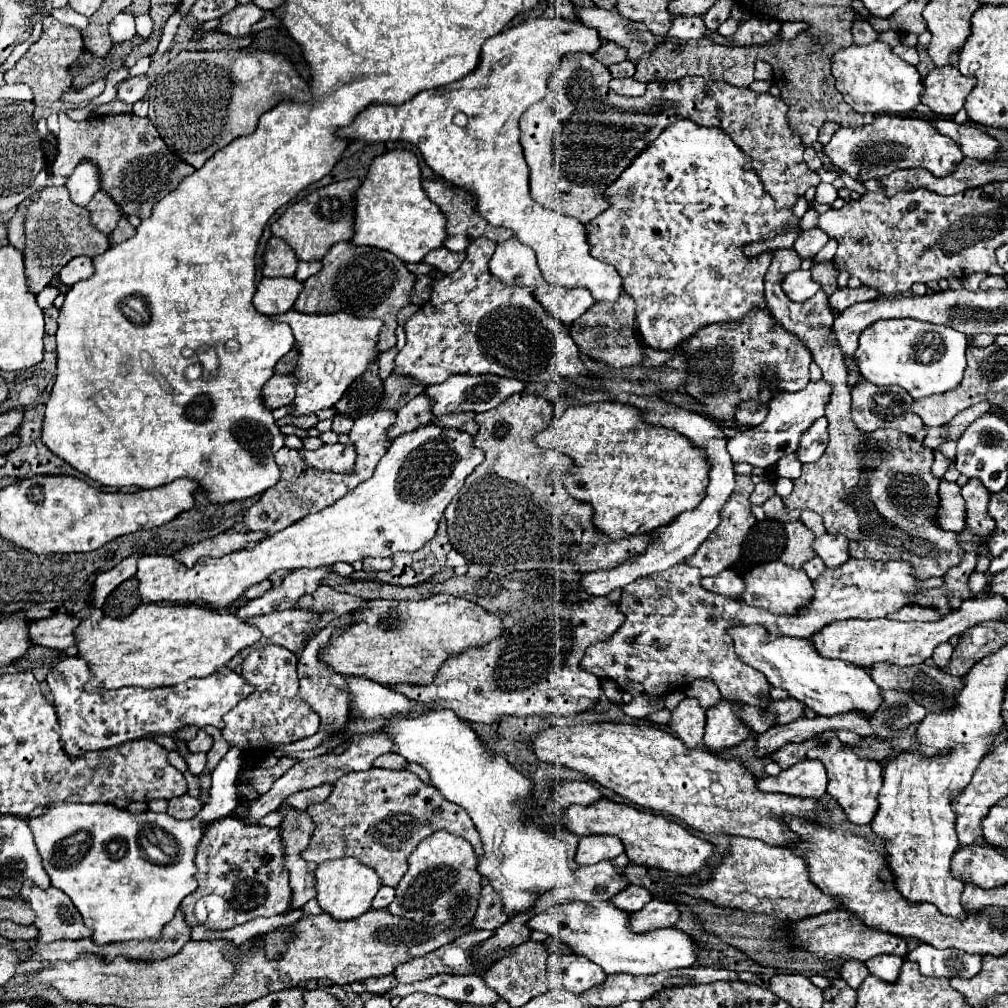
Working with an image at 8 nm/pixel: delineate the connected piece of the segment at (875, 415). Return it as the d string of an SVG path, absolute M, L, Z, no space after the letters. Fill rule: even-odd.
M868 381L858 385L858 389L852 389L852 421L860 431L876 431L876 429L898 429L906 435L916 435L920 429L924 429L922 421L910 413L912 397L902 387L876 387Z

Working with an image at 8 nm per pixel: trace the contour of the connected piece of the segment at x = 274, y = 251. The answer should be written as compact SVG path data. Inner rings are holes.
M272 237L266 243L262 275L264 277L294 277L296 267L298 267L298 259L294 251L284 241Z

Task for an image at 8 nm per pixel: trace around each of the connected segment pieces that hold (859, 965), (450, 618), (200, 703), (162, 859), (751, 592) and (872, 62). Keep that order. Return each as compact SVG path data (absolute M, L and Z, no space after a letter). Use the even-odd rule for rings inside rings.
M846 961L842 965L842 969L840 969L842 981L846 981L852 989L856 989L864 981L866 975L870 975L870 973L868 973L868 969L866 969L866 965L862 961Z
M436 595L422 601L372 599L364 609L354 613L350 625L334 629L328 645L320 649L318 659L340 675L366 677L380 685L424 685L434 679L448 657L468 647L482 647L498 635L502 635L502 621L466 599L452 595ZM394 609L402 609L400 627L392 627L390 623L390 611Z
M66 657L48 673L46 679L54 693L54 707L60 719L64 749L68 755L76 757L150 735L174 735L178 729L188 725L196 725L198 729L212 725L222 731L224 715L244 697L254 693L254 687L226 665L204 679L188 679L186 683L158 689L120 687L114 691L100 689L98 693L86 693L84 683L88 679L90 669L80 657Z
M230 749L222 761L212 771L212 787L208 801L202 811L190 821L178 821L168 813L130 813L126 809L118 809L110 803L52 803L48 811L36 819L28 819L28 825L34 833L44 871L48 873L54 887L64 891L74 907L82 913L84 925L94 931L92 939L98 945L118 943L118 941L144 941L158 939L162 927L174 917L182 899L196 891L198 883L194 879L196 865L194 855L196 847L202 839L202 831L206 821L228 817L238 801L238 777L246 767L244 753L240 749Z
M780 559L752 567L750 571L746 571L742 575L742 579L746 585L742 599L752 607L762 607L762 609L768 609L770 613L778 613L778 615L796 613L802 605L806 605L806 601L810 601L810 595L812 595L812 581L804 573L804 569L788 567Z
M872 41L868 45L852 43L832 55L832 75L836 79L836 89L842 93L844 101L858 113L898 113L908 115L920 103L922 77L920 73L892 53L890 45Z

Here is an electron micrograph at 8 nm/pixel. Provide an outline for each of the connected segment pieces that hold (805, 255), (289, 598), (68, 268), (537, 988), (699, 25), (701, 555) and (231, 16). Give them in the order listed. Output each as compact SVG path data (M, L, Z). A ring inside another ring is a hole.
M814 227L814 229L810 229L810 231L800 233L800 237L798 237L796 243L794 243L794 251L796 251L802 259L810 259L810 257L814 257L826 243L828 243L826 233L822 233L820 229Z
M330 567L292 571L286 575L286 579L278 587L272 587L258 599L244 603L236 611L236 617L248 619L248 617L256 617L256 615L268 615L274 611L290 609L302 595L316 591L316 587L320 585L320 579L326 577L330 571L332 571Z
M78 257L78 259L72 259L68 265L62 267L60 271L60 281L68 287L72 287L74 283L82 281L82 279L88 279L92 275L92 259L88 257Z
M526 941L526 943L518 945L516 949L512 949L512 953L508 957L502 957L498 963L488 967L482 977L484 977L486 985L496 989L500 993L500 997L506 999L512 1007L522 1007L532 997L536 997L538 993L544 993L548 989L548 979L546 979L548 957L550 957L550 953L544 947L544 943Z
M674 17L664 39L692 41L692 39L704 37L704 29L706 29L706 25L704 25L702 17L678 17L678 19Z
M736 475L736 489L734 493L728 497L724 509L722 509L722 523L718 525L718 529L714 529L714 533L710 533L710 537L702 543L702 549L698 549L698 553L694 553L694 557L686 559L688 565L698 567L700 575L714 575L714 573L722 573L724 569L730 569L738 557L740 557L740 549L742 549L742 541L748 535L750 527L756 523L756 517L750 511L750 493L754 491L754 483L750 479L750 475Z
M246 3L246 5L236 5L232 11L228 11L226 15L220 17L220 23L216 27L216 31L220 33L228 33L234 37L242 37L250 31L250 27L254 23L258 23L264 17L264 11L258 9L254 3Z

